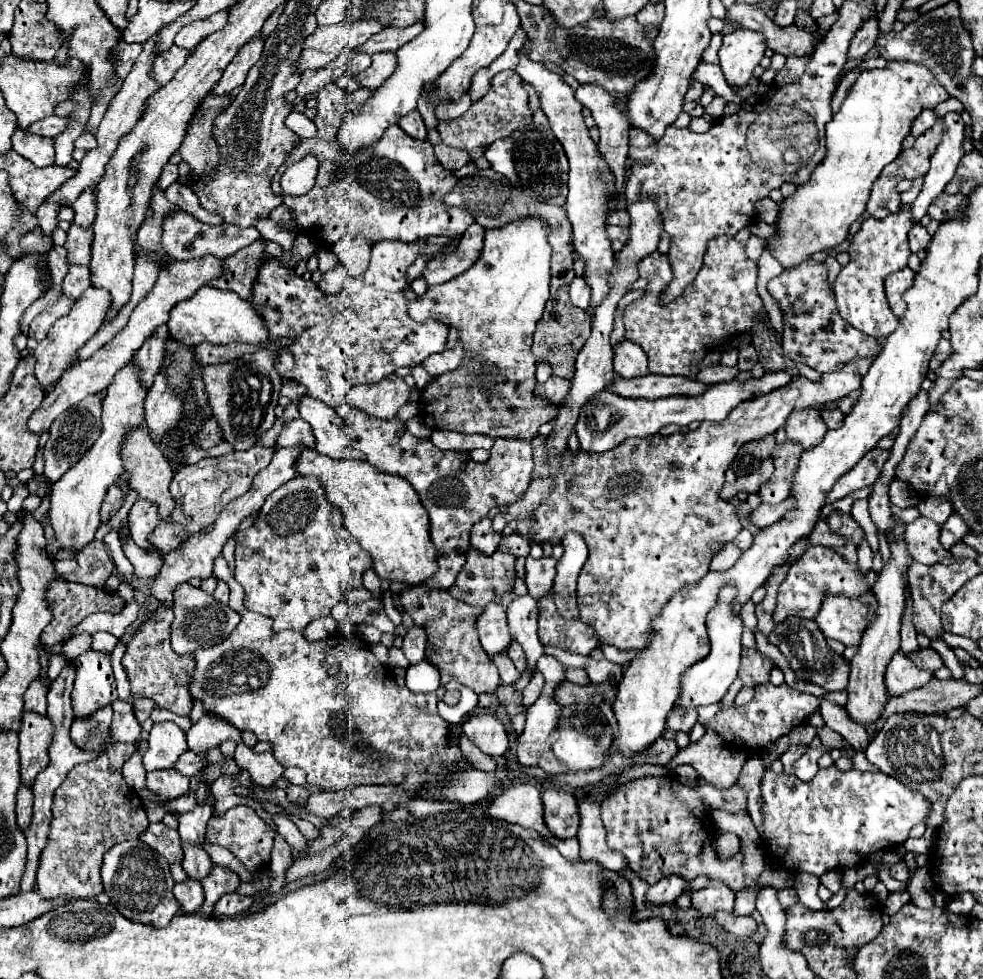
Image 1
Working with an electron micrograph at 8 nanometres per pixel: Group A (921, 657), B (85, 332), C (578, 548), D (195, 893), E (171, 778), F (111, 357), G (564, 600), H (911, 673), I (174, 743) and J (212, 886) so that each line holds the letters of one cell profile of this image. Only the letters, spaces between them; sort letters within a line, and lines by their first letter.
A
B
C G
D
E
F
H
I
J

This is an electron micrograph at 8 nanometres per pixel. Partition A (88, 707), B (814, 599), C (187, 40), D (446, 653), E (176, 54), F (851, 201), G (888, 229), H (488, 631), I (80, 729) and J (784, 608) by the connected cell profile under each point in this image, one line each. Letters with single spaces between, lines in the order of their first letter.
A
B J
C
D
E
F
G
H
I

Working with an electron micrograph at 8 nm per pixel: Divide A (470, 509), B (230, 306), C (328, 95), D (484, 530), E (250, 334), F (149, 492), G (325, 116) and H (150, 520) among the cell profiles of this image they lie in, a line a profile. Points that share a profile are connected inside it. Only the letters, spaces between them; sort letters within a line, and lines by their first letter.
A
B E
C G
D
F
H

